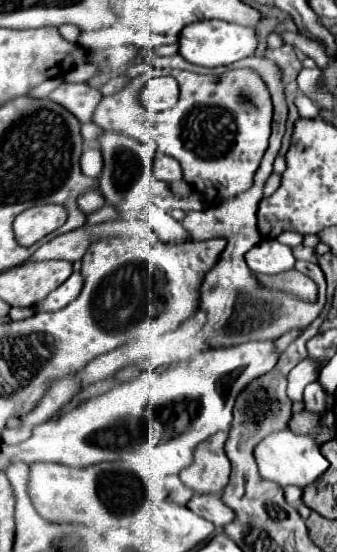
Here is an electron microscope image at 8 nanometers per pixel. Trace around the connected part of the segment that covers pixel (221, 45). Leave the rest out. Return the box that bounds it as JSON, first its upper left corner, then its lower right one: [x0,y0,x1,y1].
[179,20,257,66]

